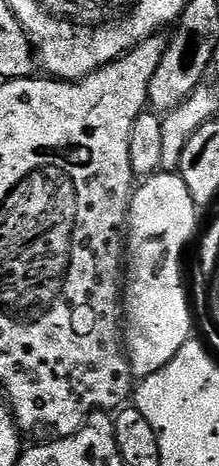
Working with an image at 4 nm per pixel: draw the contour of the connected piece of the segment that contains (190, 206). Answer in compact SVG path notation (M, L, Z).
M177 172L155 173L150 178L144 179L134 189L133 201L129 203L129 221L127 223L127 285L123 290L123 341L129 356L129 367L133 369L134 379L140 380L151 376L155 372L159 372L159 368L163 368L163 364L171 361L175 356L175 352L179 352L179 348L183 348L183 344L190 341L192 334L189 333L194 333L195 323L193 321L193 312L189 309L189 295L185 292L181 253L184 252L185 245L192 240L193 233L197 230L197 209L199 209L199 206L195 201L195 195L189 191L187 184L181 179L180 173Z

